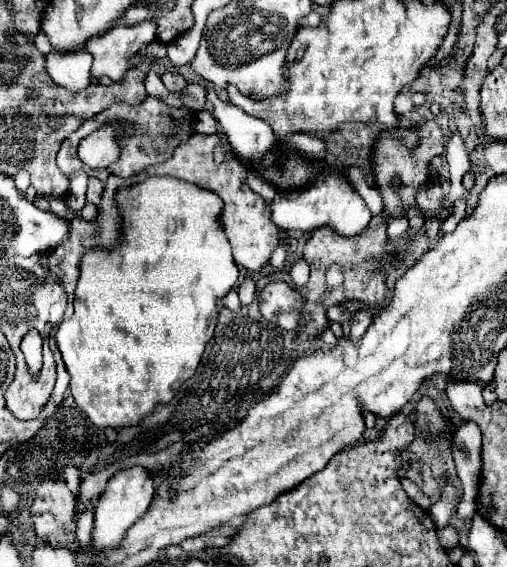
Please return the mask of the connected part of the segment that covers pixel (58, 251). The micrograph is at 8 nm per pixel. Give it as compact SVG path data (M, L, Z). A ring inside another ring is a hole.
M111 175L107 181L105 181L105 189L103 189L103 195L101 195L101 203L97 207L97 219L95 221L83 221L83 219L73 219L71 221L71 229L69 229L69 239L61 245L57 245L51 255L49 255L49 269L63 281L65 289L67 291L75 291L75 283L77 283L77 277L79 277L79 261L83 257L83 253L87 249L93 249L97 245L105 245L107 243L107 249L113 247L117 241L119 241L119 231L121 231L121 217L119 217L119 209L115 205L115 193L117 193L117 187L121 185L123 181L115 175Z

